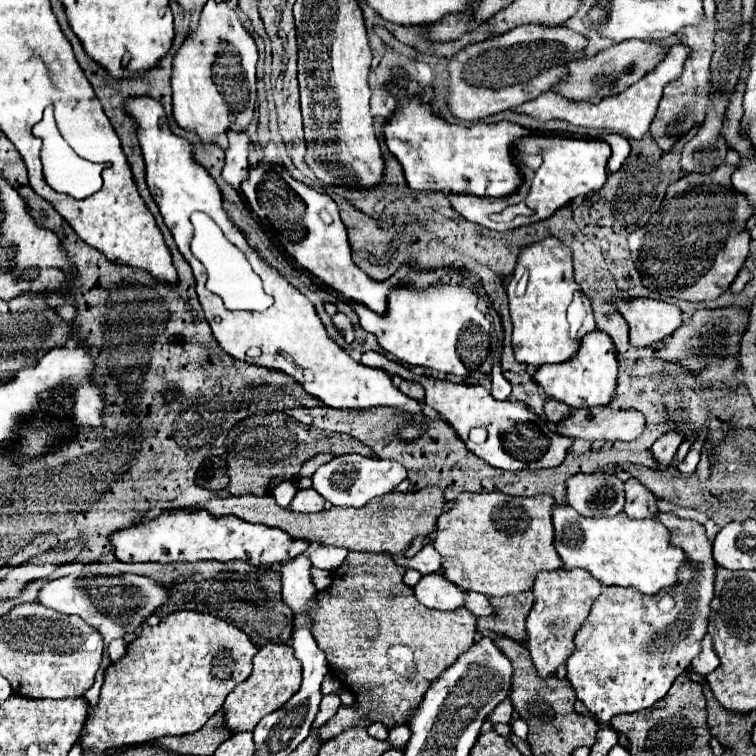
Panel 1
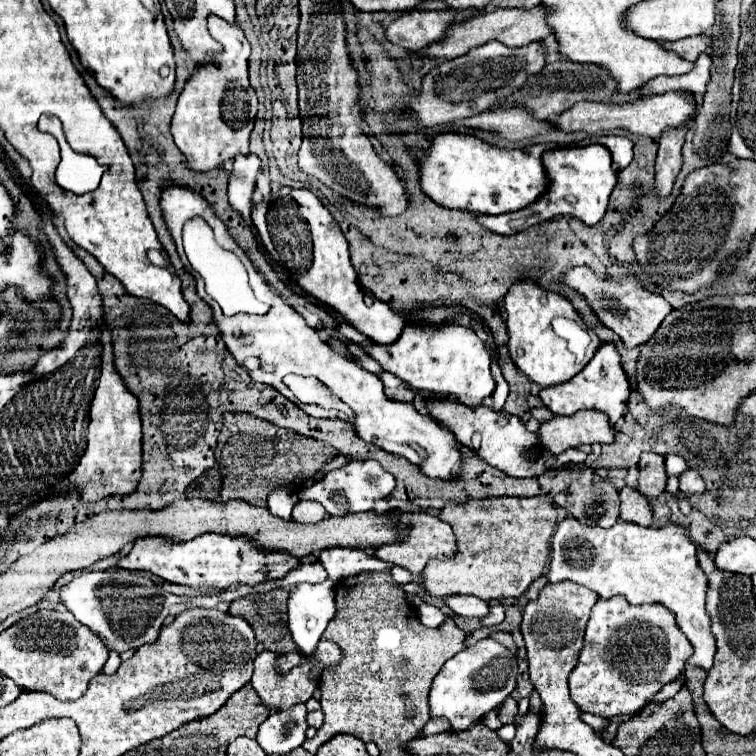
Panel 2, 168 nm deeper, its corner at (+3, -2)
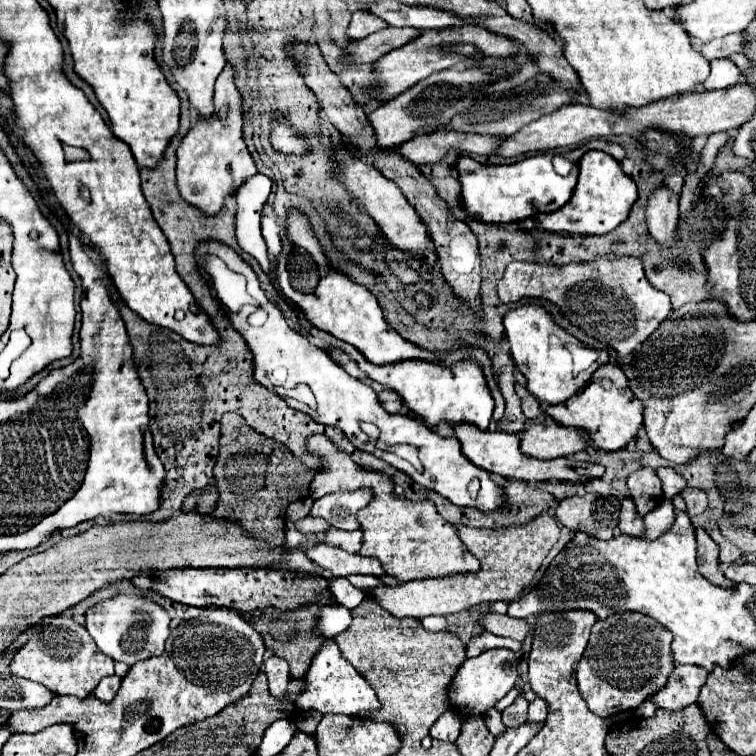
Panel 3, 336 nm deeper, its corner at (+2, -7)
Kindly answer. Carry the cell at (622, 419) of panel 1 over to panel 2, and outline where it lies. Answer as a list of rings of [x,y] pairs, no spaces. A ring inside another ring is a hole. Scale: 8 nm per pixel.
[[[595,410],[575,412],[571,416],[553,416],[537,430],[543,448],[551,454],[561,454],[581,444],[609,444],[613,442],[613,434],[615,430],[611,430],[607,416]]]

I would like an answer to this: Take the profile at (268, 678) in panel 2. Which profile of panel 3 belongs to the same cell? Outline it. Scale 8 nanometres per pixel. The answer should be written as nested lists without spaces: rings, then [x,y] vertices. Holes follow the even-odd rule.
[[[328,639],[320,651],[314,655],[312,665],[304,677],[306,689],[298,693],[296,697],[296,709],[300,711],[310,711],[318,709],[320,713],[344,713],[344,715],[356,715],[364,709],[378,709],[378,699],[372,687],[366,683],[366,679],[342,657],[336,641]]]

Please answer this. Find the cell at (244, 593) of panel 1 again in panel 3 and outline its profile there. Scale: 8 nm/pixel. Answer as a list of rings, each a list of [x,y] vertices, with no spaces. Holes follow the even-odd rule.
[[[302,605],[298,609],[292,609],[292,611],[280,611],[280,609],[268,607],[260,613],[258,619],[254,619],[254,627],[262,635],[264,647],[268,651],[272,651],[274,655],[288,661],[294,679],[304,677],[312,657],[316,655],[316,649],[320,649],[320,645],[324,643],[324,637],[312,637],[312,633],[308,633],[308,629],[312,629],[312,625],[314,625],[314,619],[316,619],[314,611],[310,611],[306,605]]]

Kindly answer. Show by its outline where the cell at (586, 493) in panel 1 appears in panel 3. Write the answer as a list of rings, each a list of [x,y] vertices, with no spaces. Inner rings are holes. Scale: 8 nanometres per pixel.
[[[584,493],[562,499],[556,509],[556,519],[572,531],[582,531],[596,539],[612,539],[618,527],[618,513],[618,497]]]

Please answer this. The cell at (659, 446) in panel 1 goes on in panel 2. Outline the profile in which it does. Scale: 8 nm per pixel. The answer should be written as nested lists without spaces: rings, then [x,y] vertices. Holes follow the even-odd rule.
[[[645,452],[639,460],[639,484],[637,490],[645,498],[657,498],[661,492],[665,492],[667,474],[665,474],[665,458],[659,454]]]

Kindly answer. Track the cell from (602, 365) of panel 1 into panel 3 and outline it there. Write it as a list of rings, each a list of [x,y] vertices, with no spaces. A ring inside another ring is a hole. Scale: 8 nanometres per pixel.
[[[604,363],[596,369],[590,383],[582,391],[574,393],[574,397],[570,397],[560,405],[550,405],[546,409],[546,415],[550,415],[560,425],[580,427],[588,431],[594,447],[604,451],[616,451],[616,449],[624,449],[630,441],[636,439],[638,429],[642,427],[642,409],[644,409],[642,403],[634,397],[634,393],[628,387],[628,379],[624,371],[618,365]],[[602,377],[612,381],[610,389],[604,389],[602,385],[598,385],[598,379]]]

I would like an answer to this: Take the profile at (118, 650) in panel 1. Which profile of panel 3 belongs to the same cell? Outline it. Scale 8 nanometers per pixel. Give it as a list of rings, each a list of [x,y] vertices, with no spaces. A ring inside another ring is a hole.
[[[110,675],[110,677],[106,677],[106,679],[102,679],[102,681],[98,683],[98,687],[94,689],[94,695],[96,695],[98,699],[110,701],[110,699],[116,695],[118,687],[120,687],[120,677],[118,677],[118,675]]]

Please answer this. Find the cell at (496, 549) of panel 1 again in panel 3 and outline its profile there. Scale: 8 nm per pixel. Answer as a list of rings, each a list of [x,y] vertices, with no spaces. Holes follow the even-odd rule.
[[[540,513],[538,517],[530,519],[524,525],[478,529],[464,523],[456,523],[454,529],[458,531],[468,551],[480,561],[478,571],[456,573],[436,579],[416,579],[396,587],[376,587],[370,589],[368,593],[376,595],[380,599],[380,605],[394,617],[414,617],[414,619],[424,619],[428,615],[450,615],[492,601],[514,601],[528,591],[528,585],[532,583],[536,571],[540,569],[542,561],[546,559],[548,551],[552,549],[552,545],[558,541],[560,535],[556,519],[550,517],[548,513]]]

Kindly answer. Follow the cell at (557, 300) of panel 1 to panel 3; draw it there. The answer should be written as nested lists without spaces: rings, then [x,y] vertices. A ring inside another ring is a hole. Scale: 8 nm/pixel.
[[[522,305],[514,311],[510,309],[504,315],[504,333],[516,367],[528,381],[528,391],[550,405],[572,397],[592,377],[596,367],[608,361],[607,351],[588,349],[569,332],[558,327],[552,313],[540,305]]]

